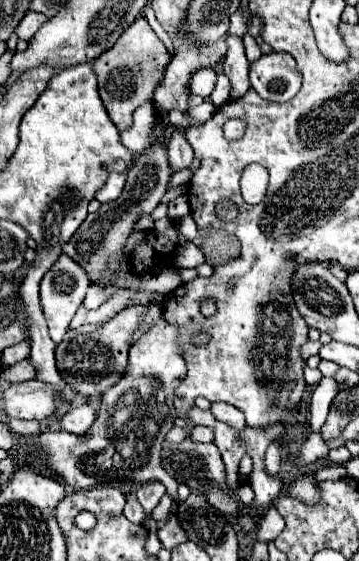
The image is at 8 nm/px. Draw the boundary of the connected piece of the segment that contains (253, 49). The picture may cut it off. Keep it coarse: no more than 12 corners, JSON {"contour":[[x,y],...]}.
{"contour":[[249,33],[243,37],[247,59],[251,63],[263,55]]}

